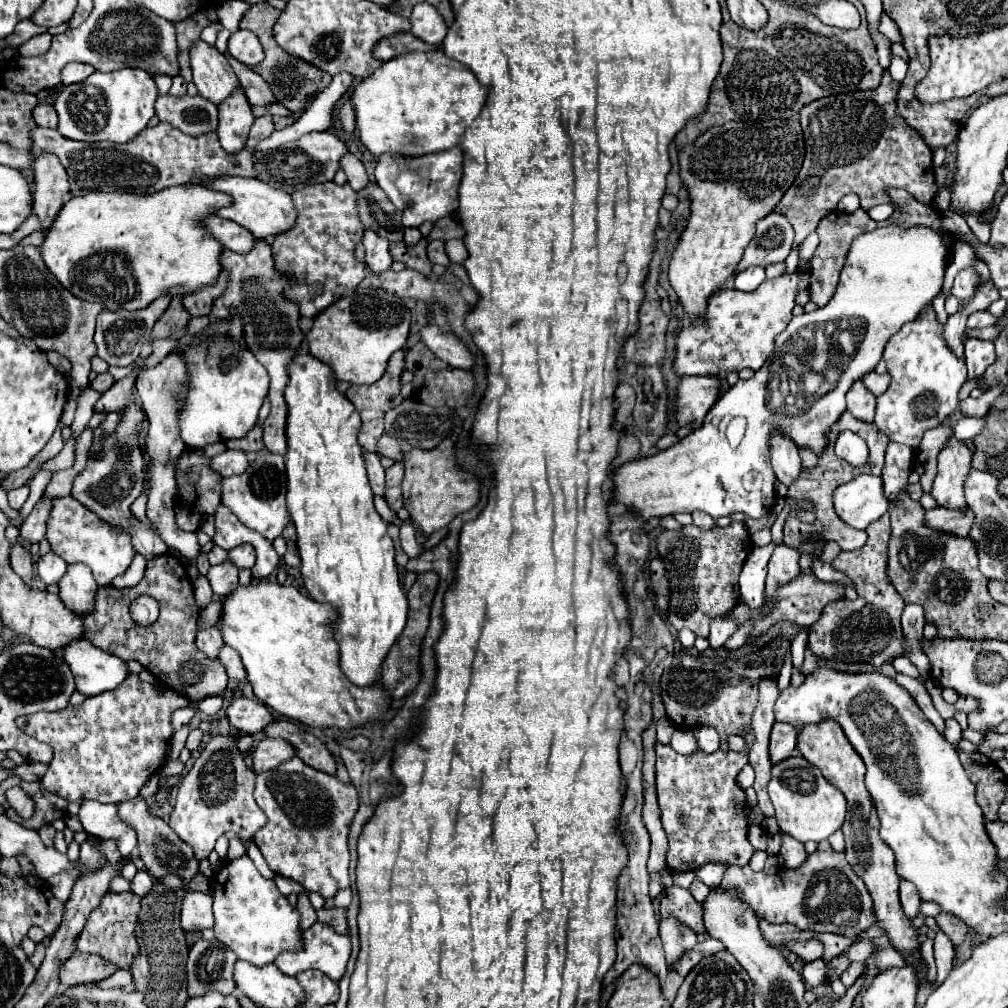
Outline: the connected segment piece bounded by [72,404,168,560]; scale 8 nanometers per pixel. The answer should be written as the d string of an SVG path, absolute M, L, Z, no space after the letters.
M136 404L124 408L122 424L118 426L118 432L114 436L104 438L104 452L98 458L88 458L86 470L74 480L72 496L80 500L86 508L90 508L94 514L98 514L102 520L106 520L112 526L122 528L132 538L132 548L136 554L142 554L146 560L154 560L156 556L162 556L168 552L166 544L158 540L156 532L148 528L146 524L138 522L132 512L130 504L140 496L142 492L142 476L144 476L144 462L142 452L138 444L142 442L142 428L144 428L144 412Z

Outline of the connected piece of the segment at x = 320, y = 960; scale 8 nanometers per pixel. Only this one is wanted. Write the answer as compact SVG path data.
M316 922L304 932L304 950L302 952L282 952L274 962L280 972L286 976L296 976L304 970L320 970L338 982L350 960L352 944L350 938L338 934L332 926Z

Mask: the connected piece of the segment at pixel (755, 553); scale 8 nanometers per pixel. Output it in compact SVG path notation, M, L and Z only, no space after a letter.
M770 542L764 548L754 548L742 568L740 574L740 596L750 608L760 608L764 602L764 580L766 580L766 566L772 556L772 550L776 548L774 542Z

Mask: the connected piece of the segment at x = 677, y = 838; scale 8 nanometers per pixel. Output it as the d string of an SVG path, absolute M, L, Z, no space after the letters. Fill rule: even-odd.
M742 730L744 750L716 750L712 754L696 750L692 754L678 754L672 746L656 744L656 788L658 788L658 802L662 810L662 824L666 828L670 846L668 846L668 868L672 870L698 870L708 862L724 862L728 866L748 866L754 848L748 842L748 810L746 810L746 796L744 790L736 784L738 772L748 764L748 752L754 744L754 730ZM678 814L686 814L686 824L678 820Z

